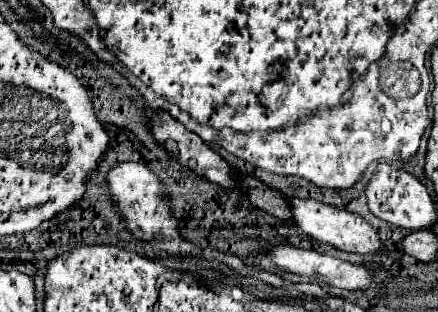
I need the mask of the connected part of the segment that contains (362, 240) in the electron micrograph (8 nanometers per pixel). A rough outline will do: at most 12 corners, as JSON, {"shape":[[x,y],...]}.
{"shape":[[288,198],[292,224],[338,250],[384,250],[360,214]]}

